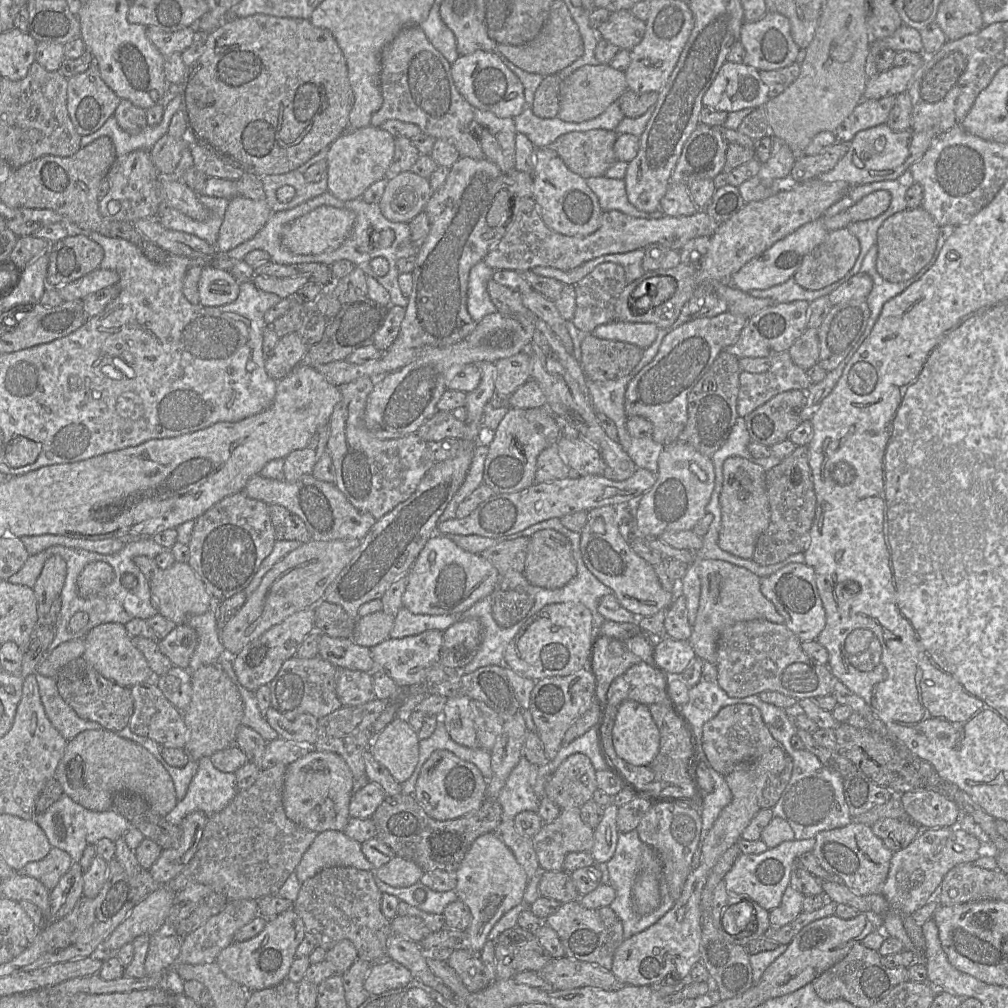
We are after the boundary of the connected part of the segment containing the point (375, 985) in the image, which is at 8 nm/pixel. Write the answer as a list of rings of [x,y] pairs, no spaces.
[[[387,958],[371,965],[365,977],[364,988],[369,995],[376,995],[402,988],[411,980],[413,980],[413,976],[406,967]]]

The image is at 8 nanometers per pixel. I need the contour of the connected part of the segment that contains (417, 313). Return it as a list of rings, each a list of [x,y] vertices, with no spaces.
[[[460,157],[452,165],[445,183],[433,192],[424,208],[430,231],[416,253],[415,267],[411,272],[413,289],[397,339],[376,360],[364,364],[333,361],[315,367],[329,383],[340,387],[361,377],[370,377],[372,380],[383,378],[411,363],[420,354],[421,347],[450,346],[471,334],[476,322],[467,309],[469,272],[499,243],[512,222],[511,198],[505,223],[490,227],[486,222],[487,212],[500,190],[520,197],[533,197],[532,174],[516,169],[504,173],[486,158]]]

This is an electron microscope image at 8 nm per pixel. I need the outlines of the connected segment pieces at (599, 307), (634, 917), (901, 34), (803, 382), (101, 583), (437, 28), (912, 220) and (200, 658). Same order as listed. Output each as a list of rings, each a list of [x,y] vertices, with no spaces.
[[[613,262],[597,265],[574,286],[574,326],[591,333],[596,327],[613,322],[615,304],[625,285],[625,271],[621,265]]]
[[[636,829],[626,833],[619,832],[615,852],[606,864],[608,866],[609,884],[615,889],[616,892],[616,897],[609,907],[622,921],[624,940],[644,931],[656,923],[674,906],[675,900],[671,897],[661,873],[659,887],[661,901],[659,906],[653,912],[644,916],[640,916],[632,910],[632,887],[641,871],[642,864],[642,841],[640,840]]]
[[[902,24],[891,36],[884,39],[872,40],[865,64],[866,82],[879,73],[876,67],[876,56],[880,51],[885,49],[891,49],[896,53],[911,51],[922,54],[923,44],[921,42],[920,32]]]
[[[788,351],[770,356],[771,366],[763,373],[740,373],[738,416],[745,417],[774,396],[789,390],[807,391],[812,385],[804,369],[797,366]]]
[[[104,561],[88,563],[77,577],[77,593],[83,598],[95,596],[114,578],[114,570],[110,564]]]
[[[433,3],[429,16],[418,26],[426,34],[432,45],[452,64],[459,54],[453,32],[442,21],[439,14],[440,5]]]
[[[922,206],[905,209],[887,218],[877,232],[878,273],[892,283],[903,282],[917,275],[933,257],[939,229],[935,219]]]
[[[212,597],[210,607],[205,613],[192,616],[187,621],[187,625],[198,635],[198,643],[187,669],[190,673],[202,665],[218,664],[222,659],[225,647],[220,640],[221,630],[216,623],[217,601],[221,600]]]

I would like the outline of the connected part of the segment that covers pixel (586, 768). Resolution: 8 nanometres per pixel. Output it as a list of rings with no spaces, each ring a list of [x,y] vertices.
[[[582,753],[568,756],[547,781],[543,795],[560,810],[579,809],[597,789],[596,770]]]

